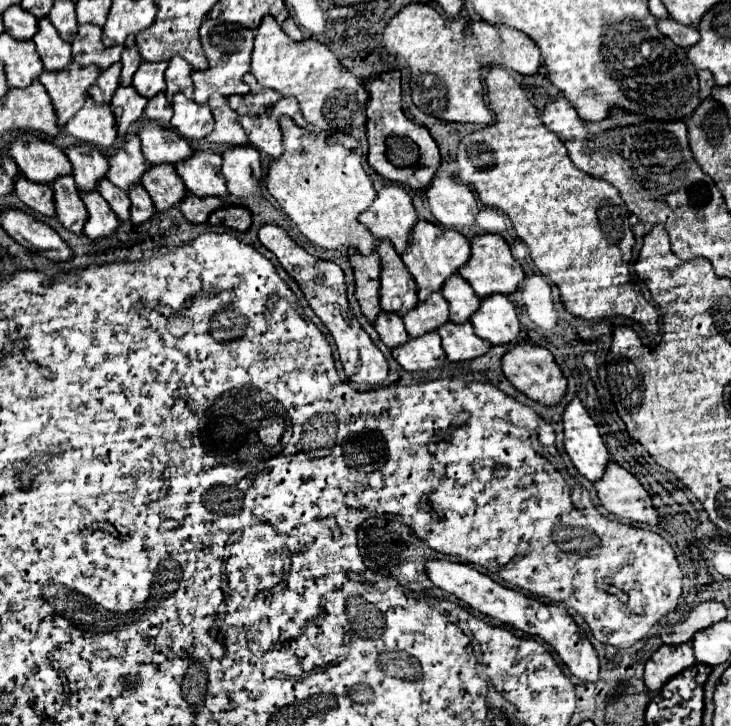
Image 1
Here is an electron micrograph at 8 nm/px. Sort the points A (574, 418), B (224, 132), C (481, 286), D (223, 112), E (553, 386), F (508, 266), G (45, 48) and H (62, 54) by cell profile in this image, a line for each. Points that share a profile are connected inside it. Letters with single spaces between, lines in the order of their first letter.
A
B D
C F
E
G H

